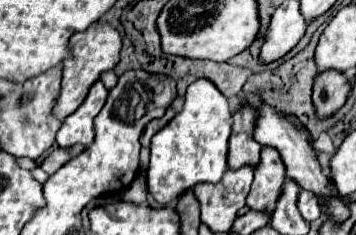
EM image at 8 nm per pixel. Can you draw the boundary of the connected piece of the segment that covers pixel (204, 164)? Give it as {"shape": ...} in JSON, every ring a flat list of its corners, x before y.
{"shape":[[198,80,186,92,184,108,166,124,150,144,150,168,148,168,148,192,158,204,172,204,184,192,192,190,200,182,220,182,226,166,228,136,232,128,232,110,228,100,216,90,212,82]]}

